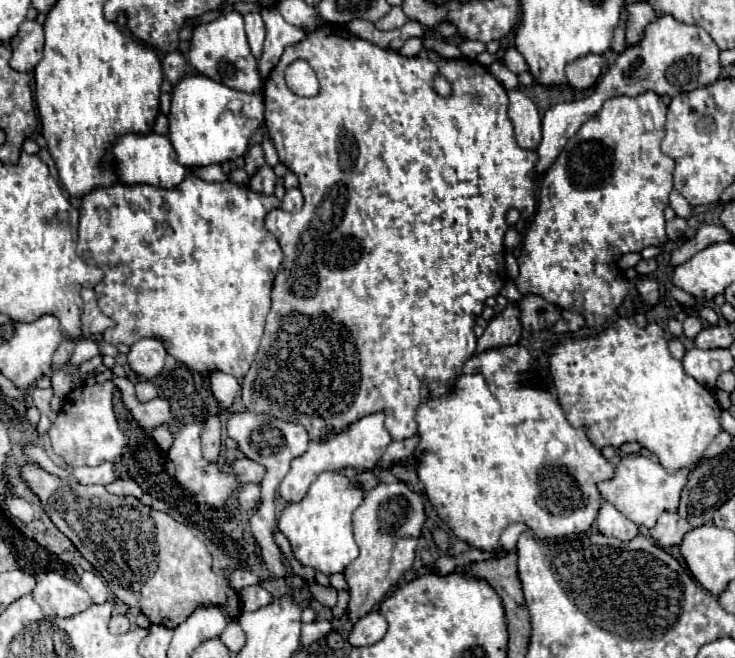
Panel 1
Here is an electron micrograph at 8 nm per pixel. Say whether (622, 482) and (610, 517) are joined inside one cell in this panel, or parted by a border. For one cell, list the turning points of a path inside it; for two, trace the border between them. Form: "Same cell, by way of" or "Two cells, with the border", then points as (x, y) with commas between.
Two cells, with the border (604, 502), (614, 505), (627, 519), (636, 523), (640, 528)

